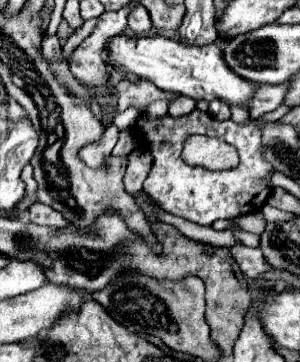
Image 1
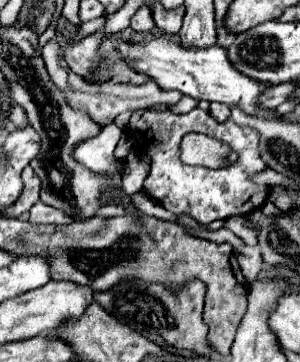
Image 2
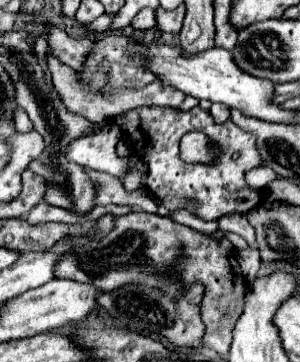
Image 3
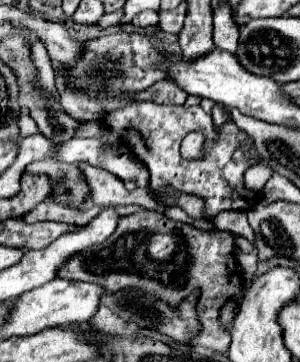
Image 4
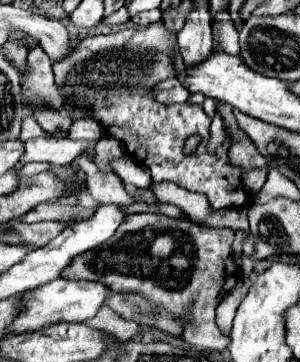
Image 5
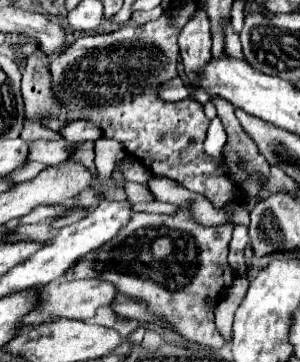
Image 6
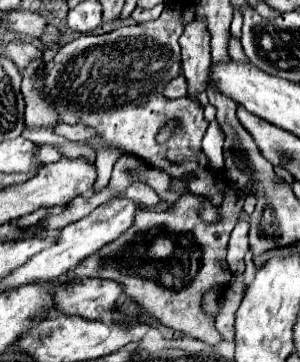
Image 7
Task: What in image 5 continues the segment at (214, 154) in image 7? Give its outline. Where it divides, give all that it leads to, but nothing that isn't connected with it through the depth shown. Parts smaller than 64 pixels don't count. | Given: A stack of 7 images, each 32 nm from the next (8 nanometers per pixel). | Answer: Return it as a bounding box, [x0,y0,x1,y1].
[210,110,224,150]

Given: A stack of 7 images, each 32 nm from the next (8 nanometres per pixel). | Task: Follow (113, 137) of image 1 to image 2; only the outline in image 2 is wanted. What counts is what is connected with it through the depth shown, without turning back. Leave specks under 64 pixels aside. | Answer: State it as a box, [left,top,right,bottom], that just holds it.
[74,124,122,172]

